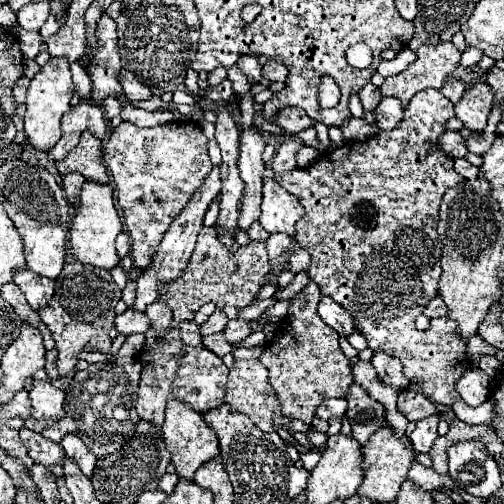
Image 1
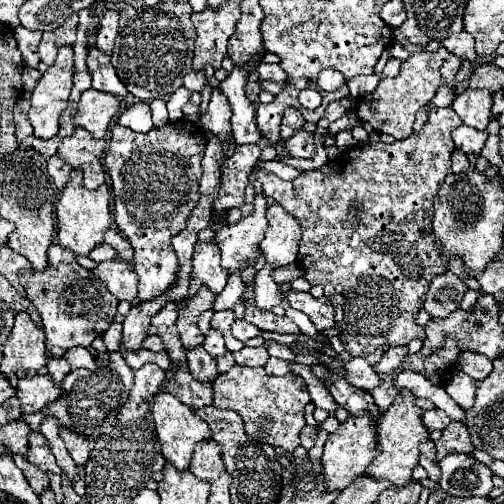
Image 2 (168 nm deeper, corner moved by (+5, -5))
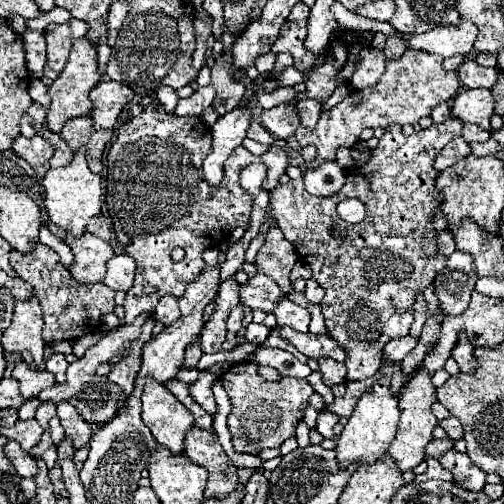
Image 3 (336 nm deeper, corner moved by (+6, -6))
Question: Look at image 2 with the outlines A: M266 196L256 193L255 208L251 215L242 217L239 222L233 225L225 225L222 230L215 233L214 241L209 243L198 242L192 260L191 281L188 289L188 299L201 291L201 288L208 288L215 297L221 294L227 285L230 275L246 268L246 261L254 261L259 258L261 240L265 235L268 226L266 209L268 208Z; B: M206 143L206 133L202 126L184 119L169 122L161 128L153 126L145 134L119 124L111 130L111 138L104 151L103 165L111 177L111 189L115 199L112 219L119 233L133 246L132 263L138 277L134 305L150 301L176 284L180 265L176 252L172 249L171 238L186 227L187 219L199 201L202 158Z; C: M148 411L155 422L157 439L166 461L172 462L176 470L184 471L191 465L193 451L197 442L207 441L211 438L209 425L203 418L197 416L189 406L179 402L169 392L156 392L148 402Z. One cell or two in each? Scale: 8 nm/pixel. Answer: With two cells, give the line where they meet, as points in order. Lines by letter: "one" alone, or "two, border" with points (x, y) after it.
A: two, border (215, 240), (220, 254), (220, 265), (229, 275)
B: one
C: one

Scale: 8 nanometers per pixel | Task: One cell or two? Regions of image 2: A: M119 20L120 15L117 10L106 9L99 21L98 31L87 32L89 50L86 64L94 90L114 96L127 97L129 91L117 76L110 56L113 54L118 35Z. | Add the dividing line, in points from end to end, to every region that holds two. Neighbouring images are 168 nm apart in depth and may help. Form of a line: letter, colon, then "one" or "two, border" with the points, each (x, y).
A: two, border (95, 32), (95, 44), (109, 55)

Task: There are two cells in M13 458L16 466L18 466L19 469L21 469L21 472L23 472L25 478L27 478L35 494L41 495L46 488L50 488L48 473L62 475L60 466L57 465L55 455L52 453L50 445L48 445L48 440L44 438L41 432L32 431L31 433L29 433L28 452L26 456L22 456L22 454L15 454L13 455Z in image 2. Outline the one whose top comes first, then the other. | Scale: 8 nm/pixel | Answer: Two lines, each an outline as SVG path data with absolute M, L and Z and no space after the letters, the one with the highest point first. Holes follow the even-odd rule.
M31 432L28 436L27 460L43 472L62 475L60 466L57 465L55 455L52 453L48 440L41 432Z
M15 454L13 458L16 466L21 469L21 472L23 472L25 478L27 478L35 494L41 495L46 488L50 488L48 473L35 467L35 463L31 464L31 462L27 460L27 457L22 456L22 454Z

